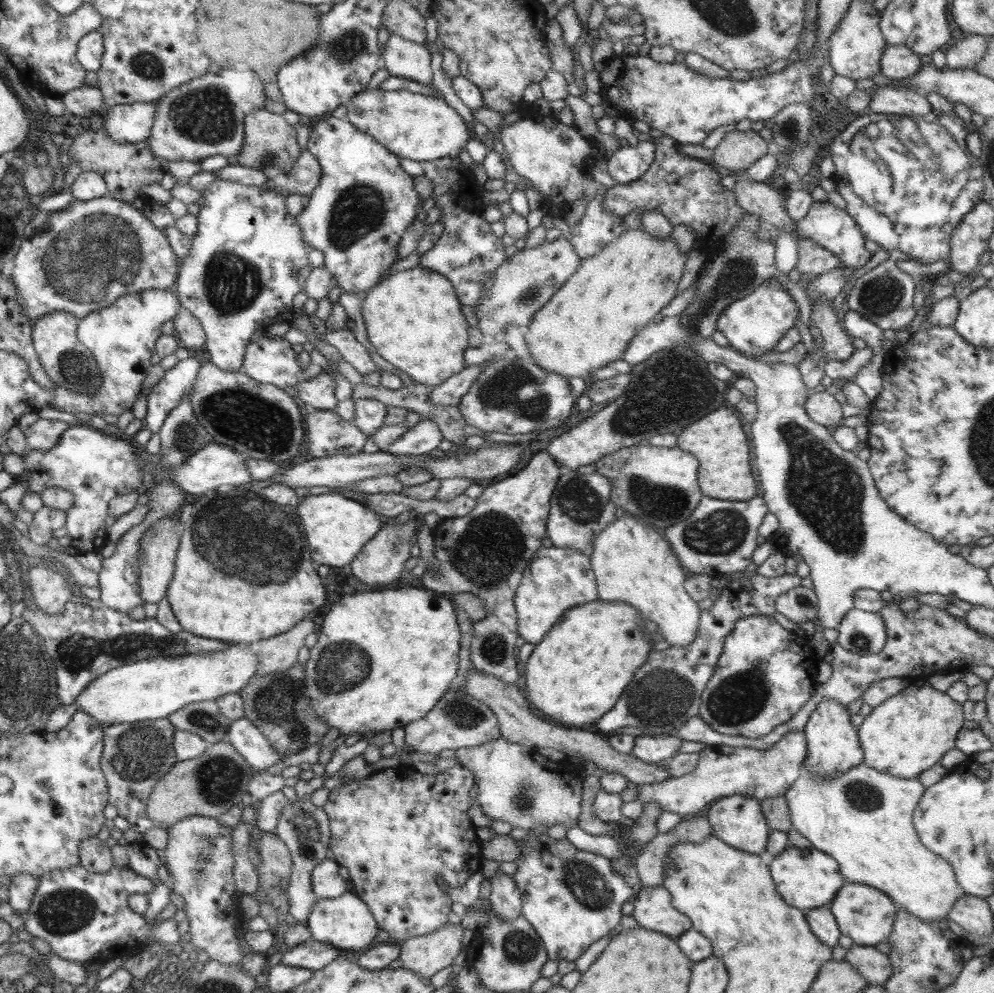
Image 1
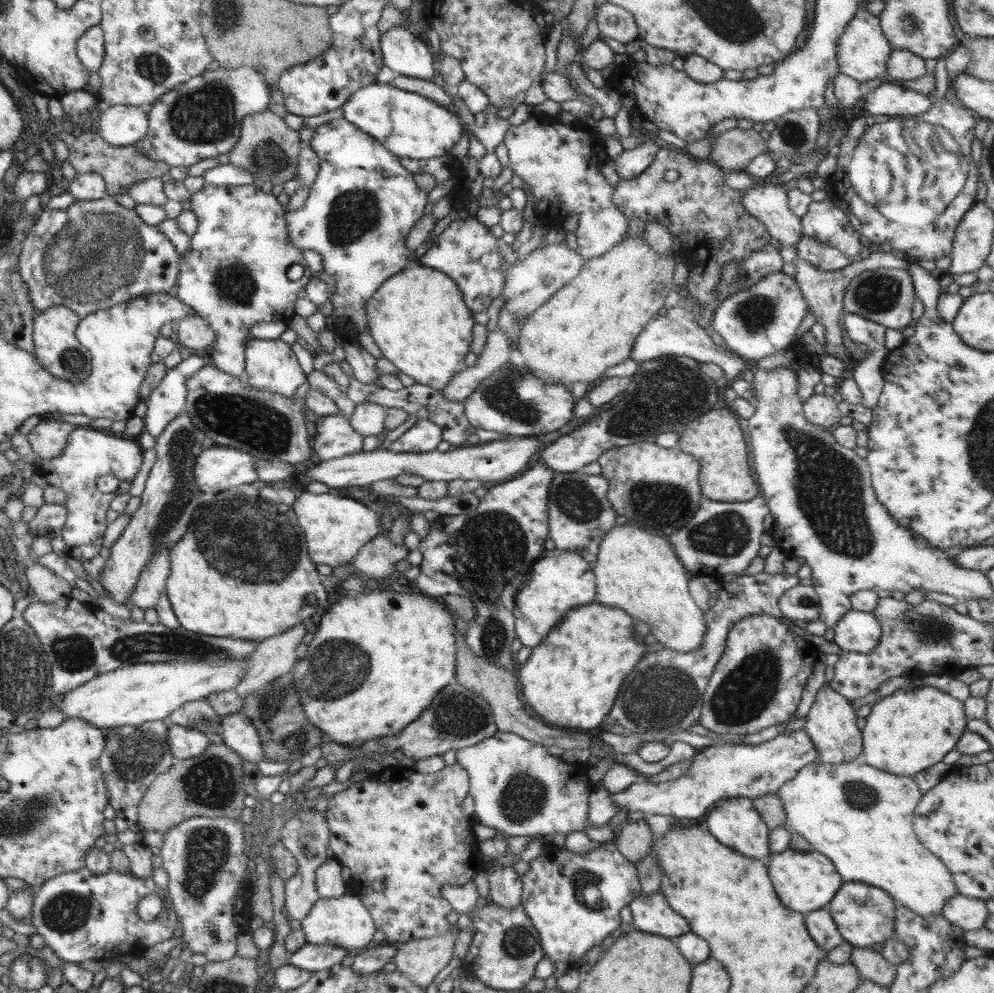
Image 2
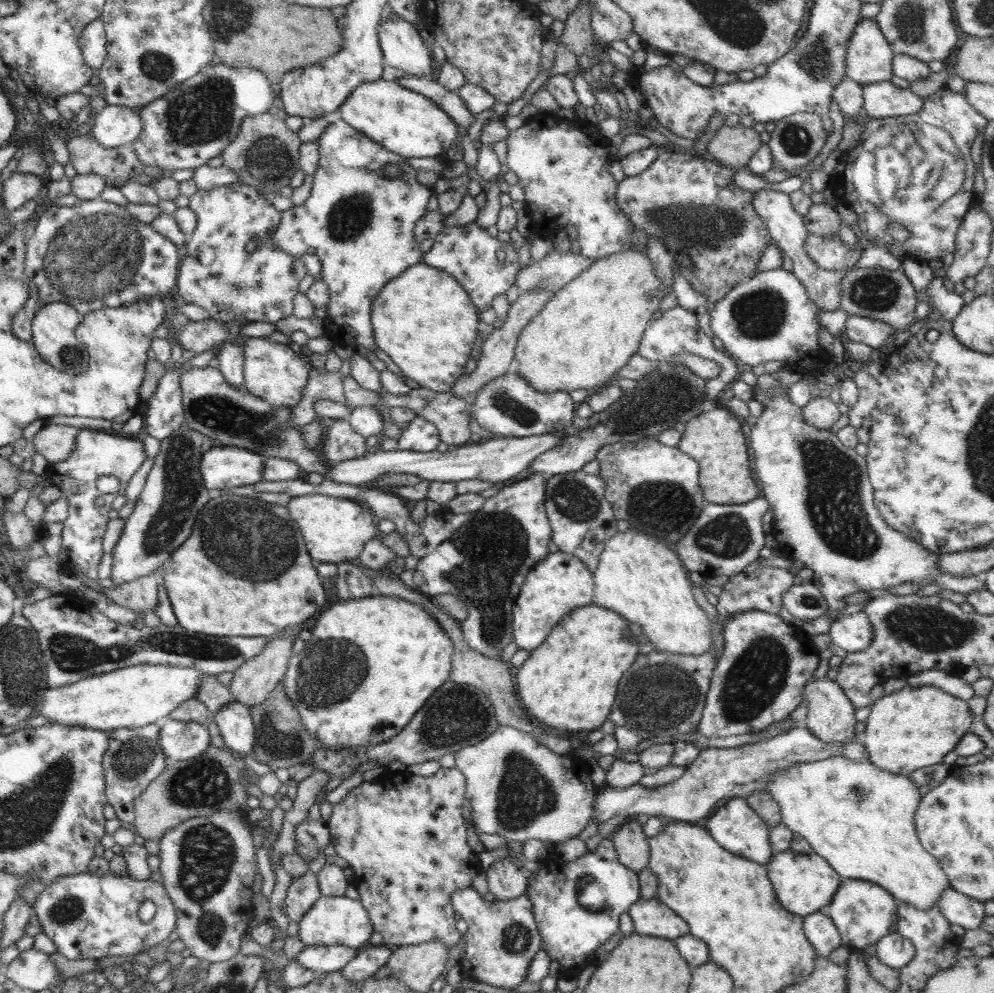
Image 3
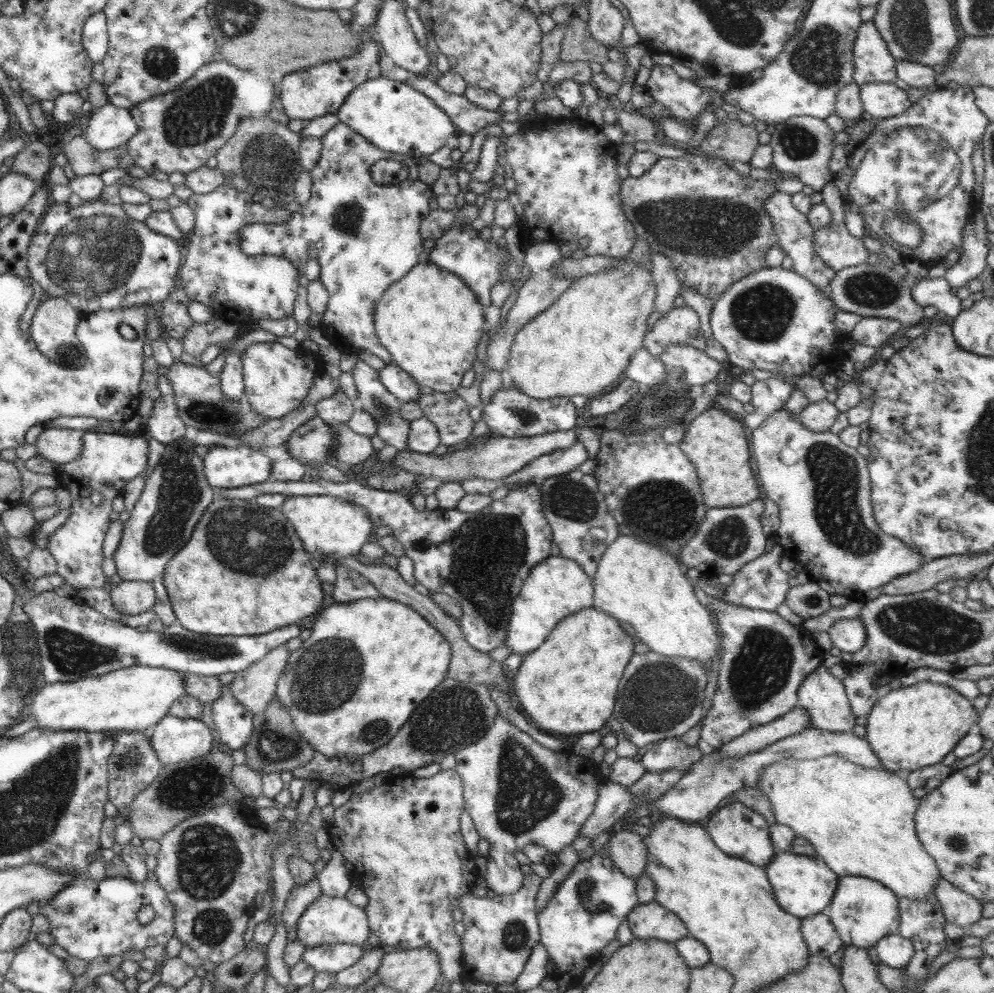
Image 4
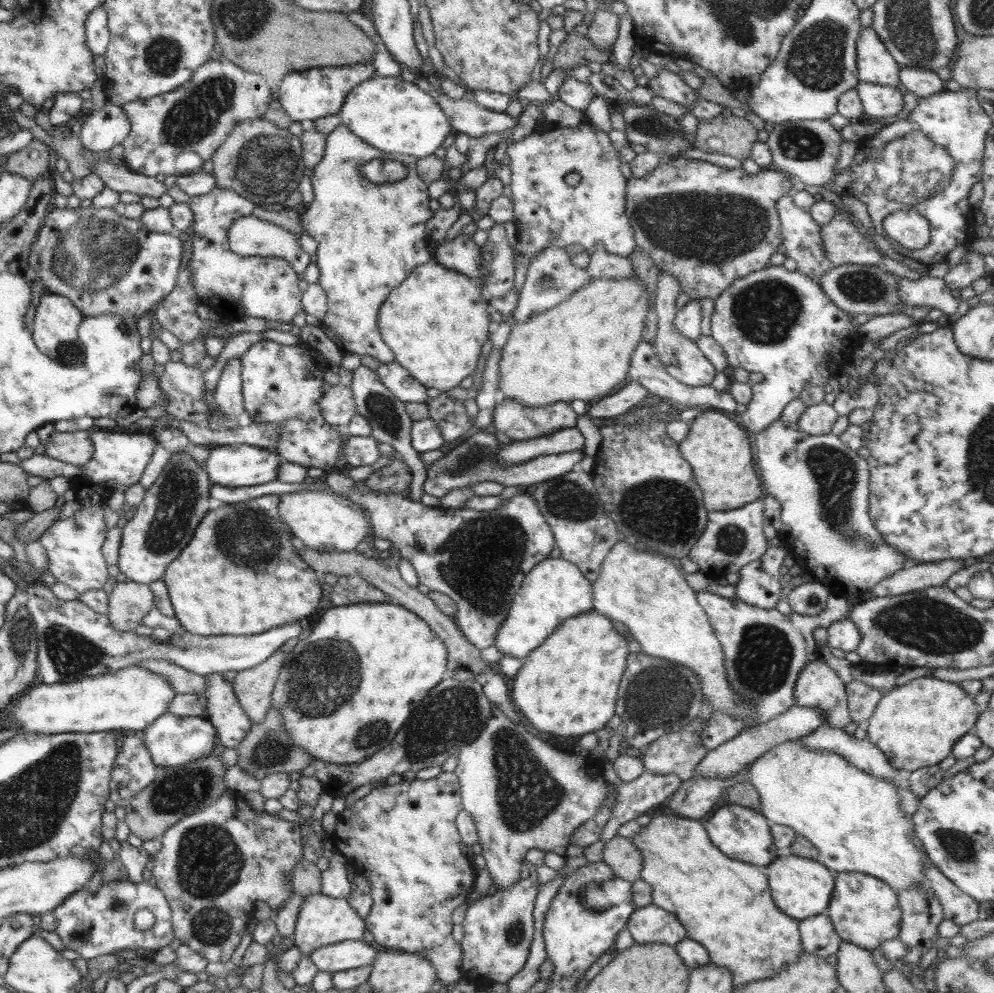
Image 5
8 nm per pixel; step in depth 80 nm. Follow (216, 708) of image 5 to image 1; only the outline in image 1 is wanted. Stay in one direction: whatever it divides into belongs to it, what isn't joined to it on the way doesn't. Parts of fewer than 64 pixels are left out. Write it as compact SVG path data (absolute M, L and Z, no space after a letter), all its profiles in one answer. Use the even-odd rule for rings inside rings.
M246 717L232 720L227 735L229 744L258 771L266 771L283 760L283 756L274 752L272 744L268 743L256 725Z

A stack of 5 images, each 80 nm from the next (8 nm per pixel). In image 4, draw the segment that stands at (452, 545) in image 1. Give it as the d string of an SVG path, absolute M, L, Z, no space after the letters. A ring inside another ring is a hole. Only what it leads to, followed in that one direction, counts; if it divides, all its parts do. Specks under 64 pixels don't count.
M306 478L298 482L266 481L262 483L240 486L234 489L217 490L216 498L226 500L254 501L260 494L280 494L287 498L290 496L325 495L337 497L356 504L367 512L371 522L376 527L387 526L392 530L393 536L402 546L405 555L414 562L414 576L418 583L426 586L431 593L443 593L454 598L460 604L463 615L458 619L461 631L466 642L476 650L488 653L501 644L505 644L508 632L511 605L519 597L524 579L533 566L550 556L553 543L553 533L540 504L540 490L536 483L529 483L520 490L510 490L502 500L494 500L490 506L484 508L478 515L460 512L457 509L428 510L419 512L411 504L407 494L403 492L386 492L369 488L358 481L332 483L328 480Z

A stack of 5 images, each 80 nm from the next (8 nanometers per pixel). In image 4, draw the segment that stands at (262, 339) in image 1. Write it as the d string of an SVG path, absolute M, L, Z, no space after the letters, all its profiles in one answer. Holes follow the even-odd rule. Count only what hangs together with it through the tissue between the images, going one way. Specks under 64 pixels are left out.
M277 341L250 344L242 350L241 359L245 384L244 399L249 402L253 411L267 420L283 417L300 408L315 376L325 368L325 363L316 352L303 347L287 348Z

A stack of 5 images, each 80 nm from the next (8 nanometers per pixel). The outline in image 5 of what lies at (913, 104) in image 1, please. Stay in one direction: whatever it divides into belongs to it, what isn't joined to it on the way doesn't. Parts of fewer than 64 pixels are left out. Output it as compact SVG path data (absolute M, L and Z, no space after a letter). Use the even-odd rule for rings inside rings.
M859 81L855 89L861 98L863 112L870 117L895 117L904 110L903 94L896 87Z

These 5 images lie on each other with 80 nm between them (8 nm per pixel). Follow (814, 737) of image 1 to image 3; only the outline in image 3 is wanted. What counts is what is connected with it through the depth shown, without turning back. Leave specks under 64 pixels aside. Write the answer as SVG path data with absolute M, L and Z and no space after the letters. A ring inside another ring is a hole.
M826 676L816 679L816 681L809 680L803 690L804 698L808 702L806 726L816 738L820 738L822 743L835 745L836 743L846 743L846 741L850 741L850 738L859 737L854 729L857 722L854 714L857 708L844 694L843 688L836 679L831 680Z

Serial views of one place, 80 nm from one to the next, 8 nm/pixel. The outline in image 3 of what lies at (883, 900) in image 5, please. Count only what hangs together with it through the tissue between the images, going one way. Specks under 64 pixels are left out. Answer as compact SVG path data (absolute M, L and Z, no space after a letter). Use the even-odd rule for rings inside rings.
M843 879L830 906L822 907L819 911L832 919L844 945L863 950L865 946L876 945L883 936L897 932L897 907L895 898L879 884L867 880Z

